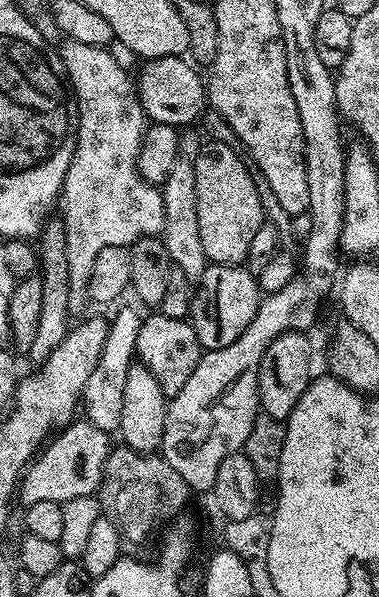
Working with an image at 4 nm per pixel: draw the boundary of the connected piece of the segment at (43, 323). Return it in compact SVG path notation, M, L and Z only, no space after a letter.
M54 219L54 221L47 220L42 226L42 231L40 236L36 241L36 257L40 262L40 269L42 265L42 302L38 305L38 322L34 325L34 338L30 341L30 357L34 360L34 363L41 363L48 359L48 355L52 355L52 351L56 351L56 347L66 338L66 334L70 332L72 328L72 320L70 321L70 316L72 316L72 310L70 308L70 276L68 275L68 247L66 246L66 236L64 235L64 223L61 219Z

